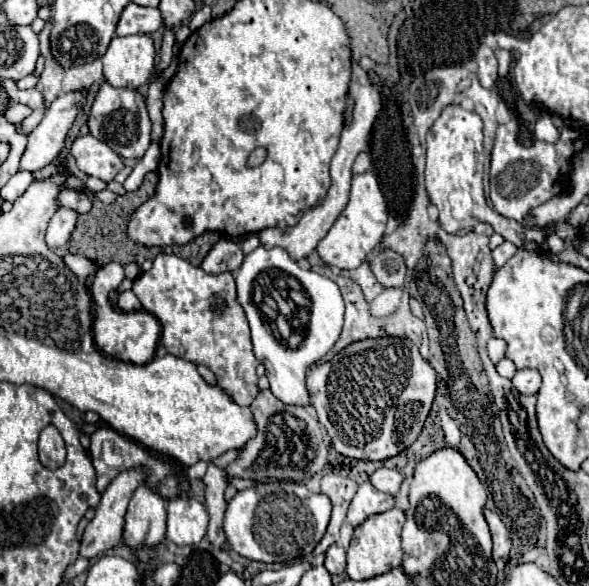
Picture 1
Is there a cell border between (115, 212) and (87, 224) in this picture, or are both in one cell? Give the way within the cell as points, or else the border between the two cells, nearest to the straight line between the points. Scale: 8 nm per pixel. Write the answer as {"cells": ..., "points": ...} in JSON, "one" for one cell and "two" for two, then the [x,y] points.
{"cells":"one","points":[[101,221]]}

